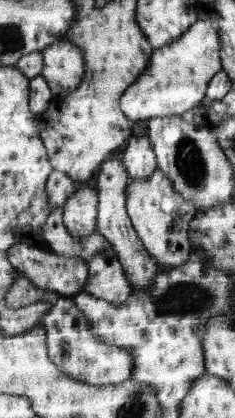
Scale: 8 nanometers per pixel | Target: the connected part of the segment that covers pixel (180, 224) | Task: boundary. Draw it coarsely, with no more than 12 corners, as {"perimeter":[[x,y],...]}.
{"perimeter":[[162,169],[128,181],[126,208],[157,263],[191,258],[196,207]]}

